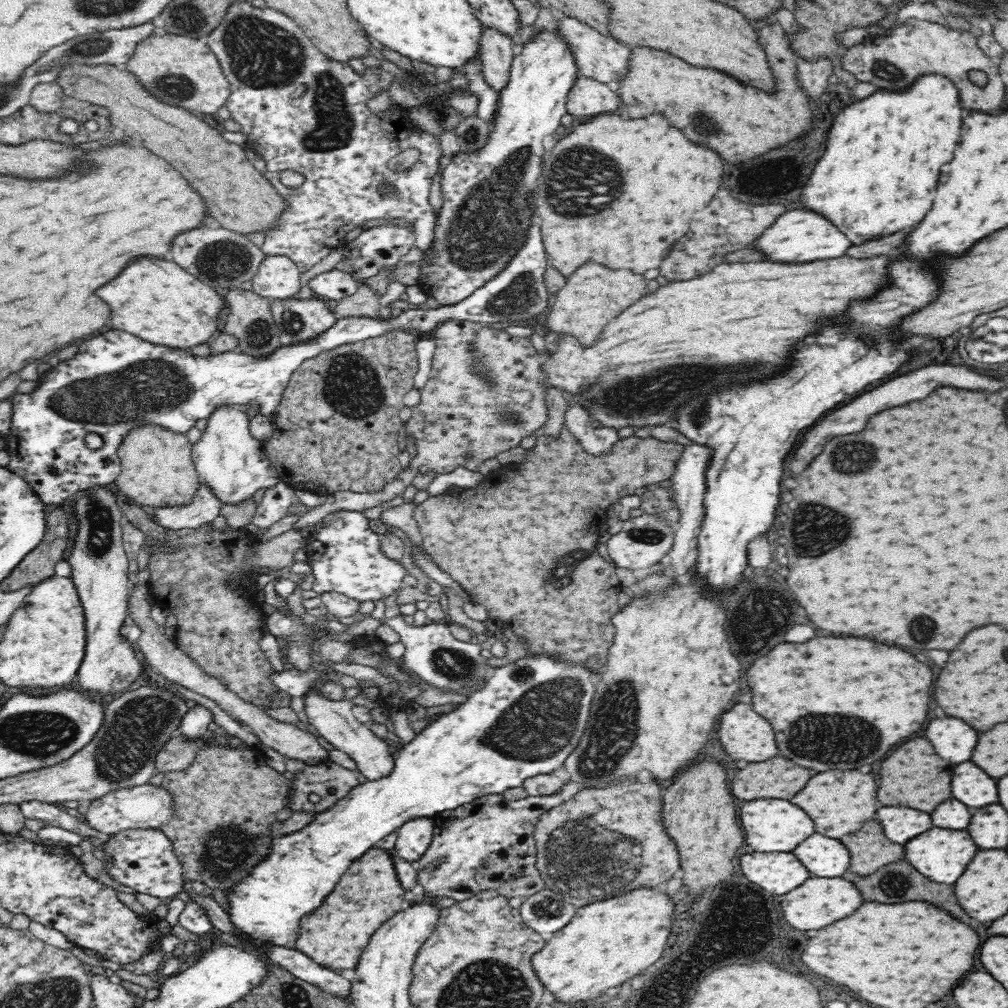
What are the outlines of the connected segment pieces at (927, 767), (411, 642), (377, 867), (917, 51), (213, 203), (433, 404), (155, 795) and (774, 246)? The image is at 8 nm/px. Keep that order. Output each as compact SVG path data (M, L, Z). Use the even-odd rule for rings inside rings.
M916 738L894 750L880 766L880 790L878 790L878 800L882 806L910 806L922 812L932 812L940 802L952 798L950 790L950 780L952 780L952 770L954 766L946 760L942 760L932 744L926 738ZM944 772L950 772L948 776L942 776ZM904 784L914 784L918 786L904 786Z
M402 616L384 620L400 635L399 641L405 647L398 664L402 672L439 690L467 696L478 692L483 684L490 680L495 668L487 664L488 658L482 655L481 645L456 639L449 629L449 624L428 622L414 627L405 623Z
M374 847L352 860L336 888L326 896L324 904L304 916L298 925L296 949L315 963L339 972L356 968L370 936L394 914L404 909L405 889L401 886L389 850Z
M906 18L901 24L894 24L884 33L867 39L864 43L846 49L843 54L843 69L852 72L860 82L871 82L877 88L904 90L922 74L947 76L960 92L962 106L968 110L992 112L1002 108L1006 86L1000 80L997 60L986 56L976 45L977 37L969 30L948 30L944 24L932 24L928 20ZM970 70L982 70L988 77L984 88L978 88L968 79Z
M69 61L54 80L62 87L64 96L108 109L110 123L122 128L128 138L134 138L152 152L158 152L158 156L172 162L178 170L182 170L182 162L186 162L186 180L202 196L210 214L222 228L243 235L248 232L266 233L276 224L284 210L284 198L278 195L265 175L252 167L244 148L228 142L216 129L216 124L209 124L208 120L198 118L201 115L192 111L162 102L125 67ZM234 180L244 186L232 188Z
M472 321L445 322L433 332L432 337L437 347L427 367L430 368L430 376L426 387L420 390L420 404L411 408L412 417L405 422L413 455L408 466L401 468L398 477L408 485L419 466L427 466L428 470L442 474L454 472L460 467L478 471L482 462L515 448L525 436L540 430L548 415L546 394L541 386L540 355L528 339L515 337L502 330L502 326ZM521 391L530 392L532 399L522 402L522 398L518 398Z
M143 784L132 788L109 792L101 799L93 800L84 814L86 825L104 835L116 834L132 828L160 829L172 816L172 793L164 787Z
M790 210L782 214L768 232L754 244L760 252L768 256L768 260L778 262L812 262L812 260L828 260L844 256L850 248L850 240L824 216L810 210Z

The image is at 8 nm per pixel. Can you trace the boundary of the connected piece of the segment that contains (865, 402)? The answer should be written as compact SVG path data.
M926 366L926 368L920 368L920 370L914 370L906 376L900 376L900 378L894 378L878 388L874 388L872 392L866 392L858 398L854 398L848 406L832 412L830 416L824 416L822 420L818 420L810 429L806 430L802 440L796 442L798 446L794 448L794 458L800 458L804 460L806 464L810 464L810 460L814 460L824 448L826 442L830 442L834 436L840 436L840 434L852 434L852 432L860 432L866 428L866 420L876 414L876 412L882 412L886 408L892 408L892 406L900 406L904 402L910 402L910 400L920 400L920 398L926 398L930 392L934 392L936 388L940 386L956 386L956 388L968 388L968 390L998 390L1000 384L990 380L988 376L980 376L964 366Z

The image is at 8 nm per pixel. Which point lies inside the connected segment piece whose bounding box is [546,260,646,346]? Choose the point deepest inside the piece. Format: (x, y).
(594, 294)

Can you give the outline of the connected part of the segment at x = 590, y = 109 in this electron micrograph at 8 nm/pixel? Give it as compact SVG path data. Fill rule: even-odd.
M579 75L568 92L567 112L588 118L620 110L620 97L610 86L588 76Z

